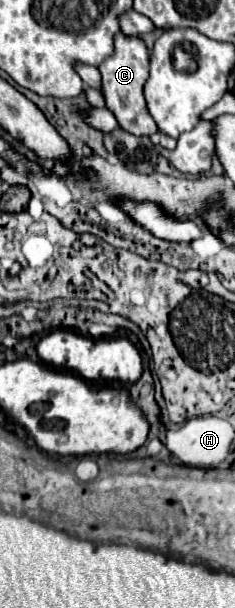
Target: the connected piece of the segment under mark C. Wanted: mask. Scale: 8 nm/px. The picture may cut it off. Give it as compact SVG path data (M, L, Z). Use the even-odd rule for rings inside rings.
M119 32L115 36L115 52L101 64L101 78L105 108L113 112L119 126L135 136L153 136L157 132L157 124L151 118L143 96L143 88L149 78L149 54L145 42L141 38L129 38Z

